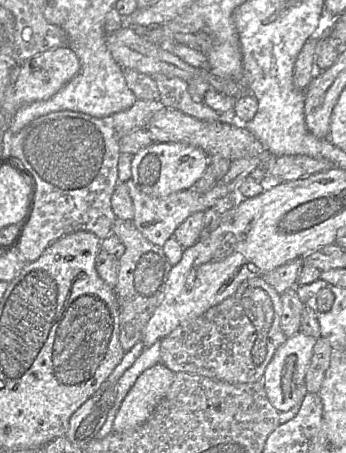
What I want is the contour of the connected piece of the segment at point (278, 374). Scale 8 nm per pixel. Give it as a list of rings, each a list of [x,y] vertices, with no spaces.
[[[301,331],[289,337],[278,347],[270,363],[267,365],[262,381],[271,405],[278,412],[287,412],[307,393],[305,384],[306,371],[311,362],[313,347],[317,339],[303,334]]]

